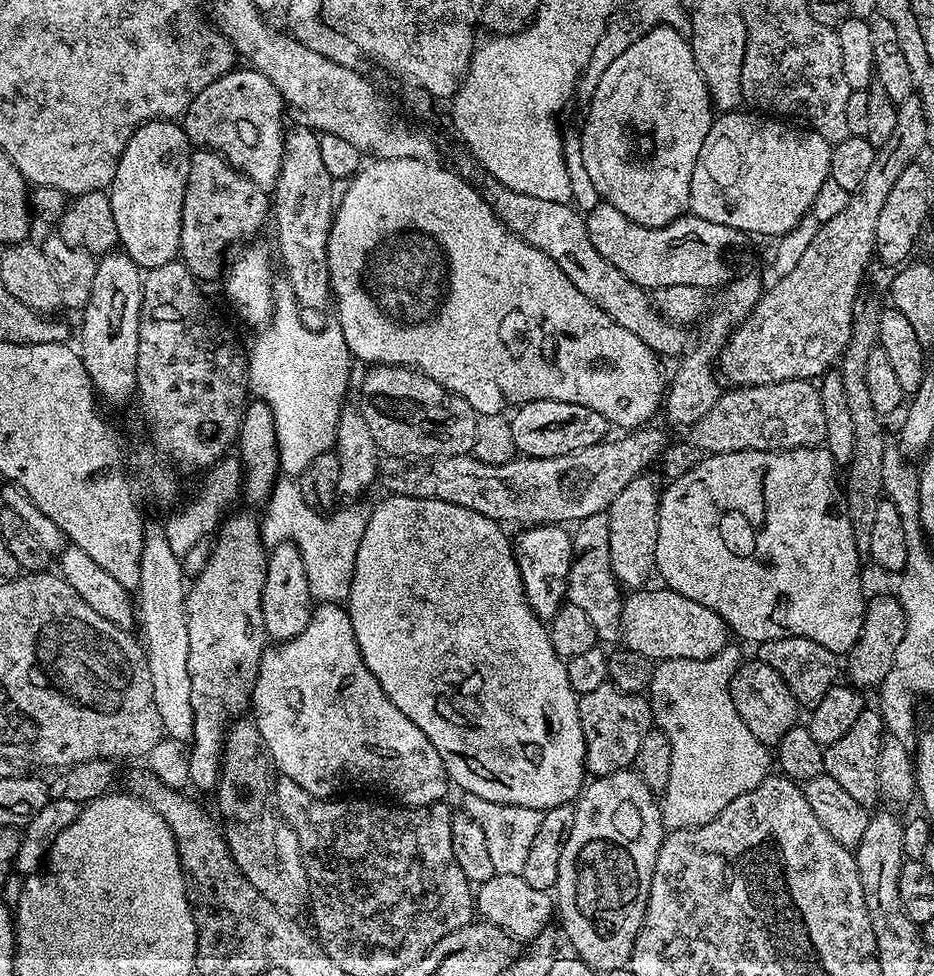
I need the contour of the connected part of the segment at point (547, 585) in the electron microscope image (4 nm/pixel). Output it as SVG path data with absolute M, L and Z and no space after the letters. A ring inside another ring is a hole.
M558 524L528 526L521 532L524 533L520 537L515 537L514 551L524 594L537 619L548 622L559 610L560 605L565 603L568 595L572 537L567 527Z

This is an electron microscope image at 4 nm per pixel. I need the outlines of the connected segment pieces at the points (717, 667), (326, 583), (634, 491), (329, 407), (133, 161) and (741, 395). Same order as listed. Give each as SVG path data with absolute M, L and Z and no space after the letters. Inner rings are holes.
M730 642L718 650L718 654L708 658L674 658L659 661L653 667L650 700L654 705L654 724L668 735L672 744L670 782L662 793L665 829L696 828L710 822L727 804L734 802L734 798L746 794L746 790L754 790L754 786L773 771L774 756L769 745L758 742L758 738L750 734L746 722L738 718L738 710L734 710L734 702L730 698L730 678L742 663L739 646L739 643Z
M277 507L274 512L268 512L262 516L262 539L265 545L271 546L281 542L291 542L298 546L302 554L302 562L306 566L306 578L308 579L308 589L312 591L313 597L320 602L344 602L350 594L350 586L354 578L354 566L356 565L356 555L358 546L362 542L366 516L354 509L348 508L345 512L333 511L333 516L316 514L310 526L309 513L299 512L296 514L286 513L281 507Z
M649 474L635 476L608 508L610 564L617 583L630 590L643 587L653 575L657 550L657 506L660 488Z
M286 284L275 287L272 311L276 316L268 317L246 352L248 388L249 393L268 404L274 414L281 471L290 476L305 469L318 454L330 450L326 444L320 444L320 440L335 443L337 422L344 407L342 397L348 394L350 384L340 384L340 364L324 360L324 356L332 352L332 336L328 336L328 332L337 332L339 325L307 327L301 320L296 296ZM280 308L292 308L292 316L298 317L280 320ZM320 384L328 384L328 388L320 388ZM320 424L328 424L328 428L320 428Z
M148 120L126 142L118 170L114 174L108 197L118 225L119 247L141 270L166 266L180 256L182 238L182 202L186 194L186 178L190 178L190 158L194 145L176 120Z
M807 380L727 389L688 432L687 441L706 454L815 447L826 438L820 392L815 383Z

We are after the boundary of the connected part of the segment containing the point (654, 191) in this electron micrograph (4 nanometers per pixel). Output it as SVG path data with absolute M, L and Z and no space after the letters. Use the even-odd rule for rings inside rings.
M652 28L630 50L618 54L610 66L606 66L606 71L602 78L598 78L598 86L594 90L592 99L587 101L588 117L584 120L584 129L578 132L582 142L582 163L586 165L586 170L590 174L590 179L594 181L594 190L602 197L603 203L614 206L614 210L622 210L626 218L638 222L647 228L661 228L666 226L670 221L677 220L680 216L689 211L690 200L690 182L694 173L695 160L701 153L702 142L706 139L706 134L710 133L710 128L714 121L714 109L712 99L706 90L706 82L694 62L694 54L689 37L678 31L676 28Z

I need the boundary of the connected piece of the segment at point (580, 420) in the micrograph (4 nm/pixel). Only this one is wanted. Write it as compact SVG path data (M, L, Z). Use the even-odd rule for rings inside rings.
M531 400L528 404L519 405L510 416L512 441L516 452L527 458L554 458L558 454L570 454L570 450L582 450L586 446L599 444L609 435L610 425L598 410L578 406L574 402L557 400Z

